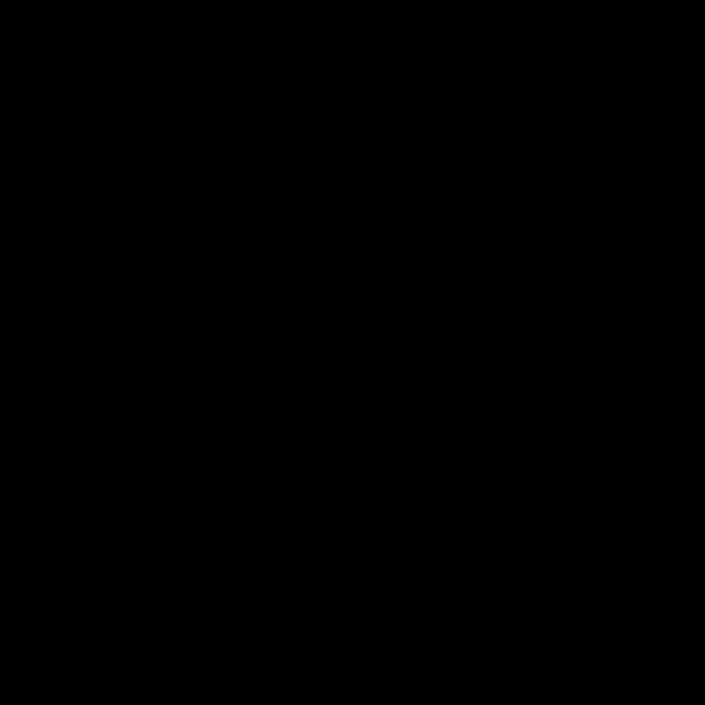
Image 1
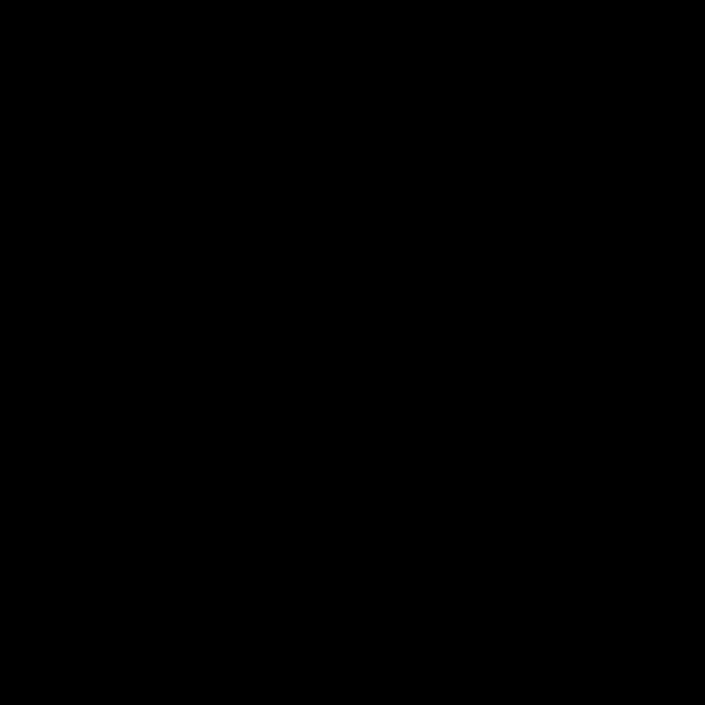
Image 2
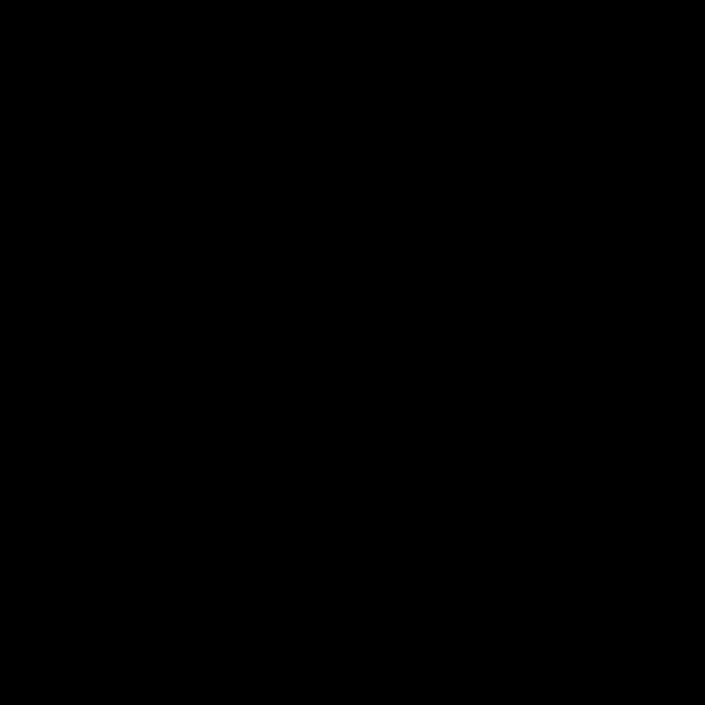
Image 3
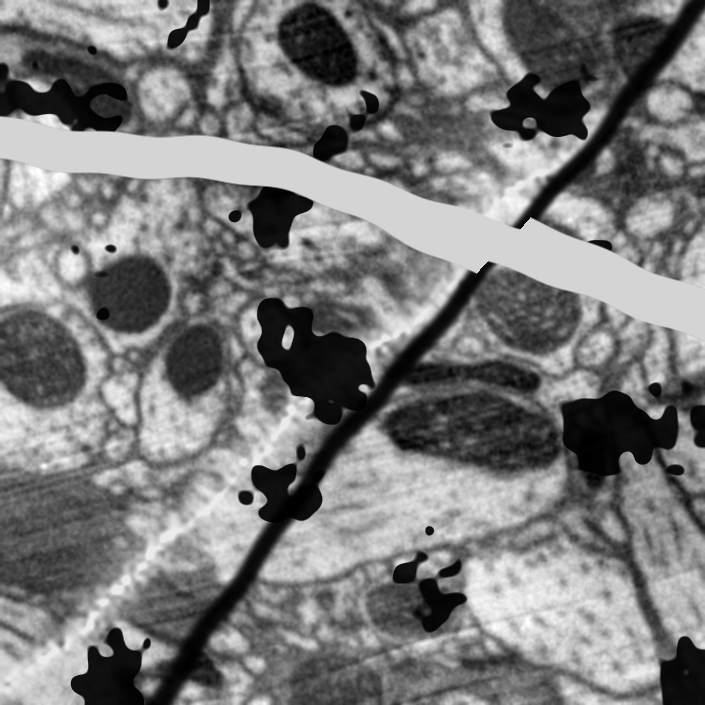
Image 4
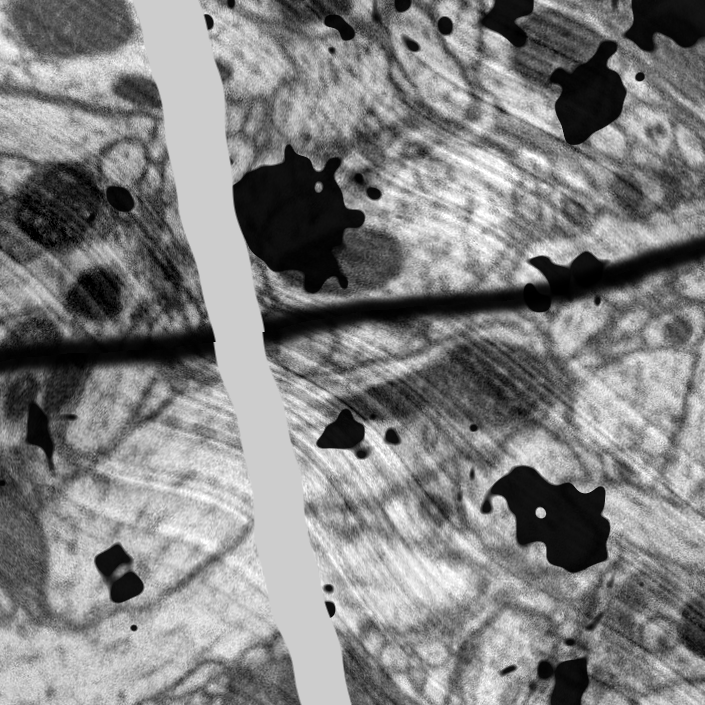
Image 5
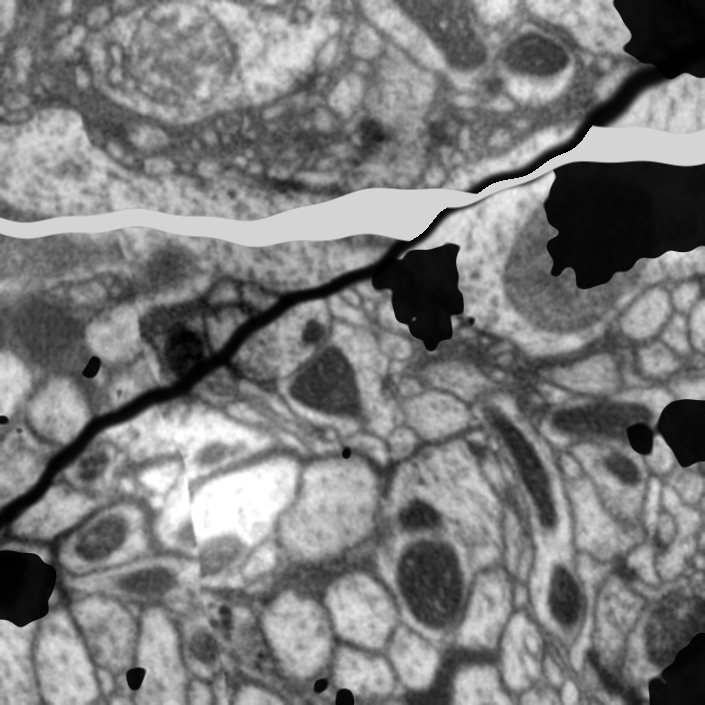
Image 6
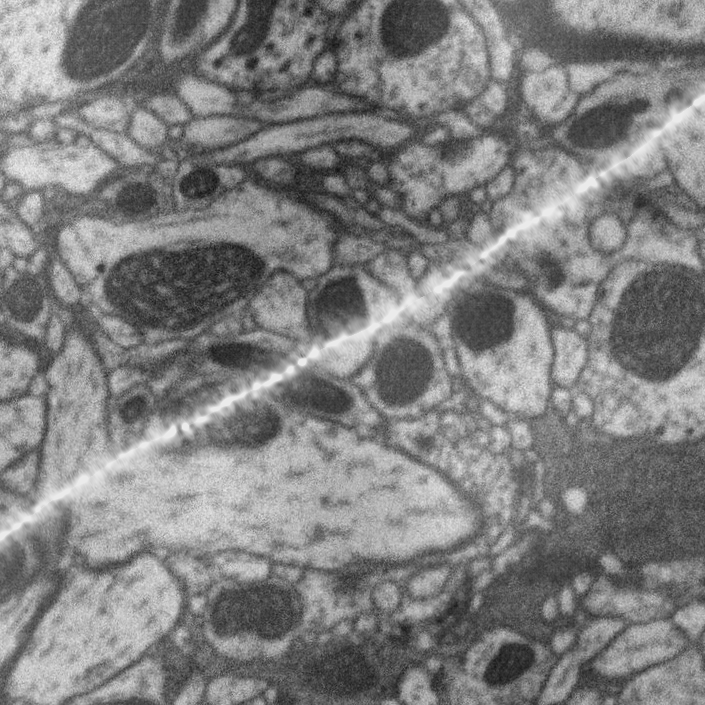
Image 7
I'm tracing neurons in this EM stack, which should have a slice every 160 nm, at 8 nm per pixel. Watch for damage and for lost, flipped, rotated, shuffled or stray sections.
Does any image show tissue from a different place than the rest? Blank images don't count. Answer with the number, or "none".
6

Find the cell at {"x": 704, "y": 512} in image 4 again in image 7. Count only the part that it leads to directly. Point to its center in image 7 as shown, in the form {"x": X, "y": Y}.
{"x": 21, "y": 476}

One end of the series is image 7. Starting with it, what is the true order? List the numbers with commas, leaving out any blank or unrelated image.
7, 4, 5

